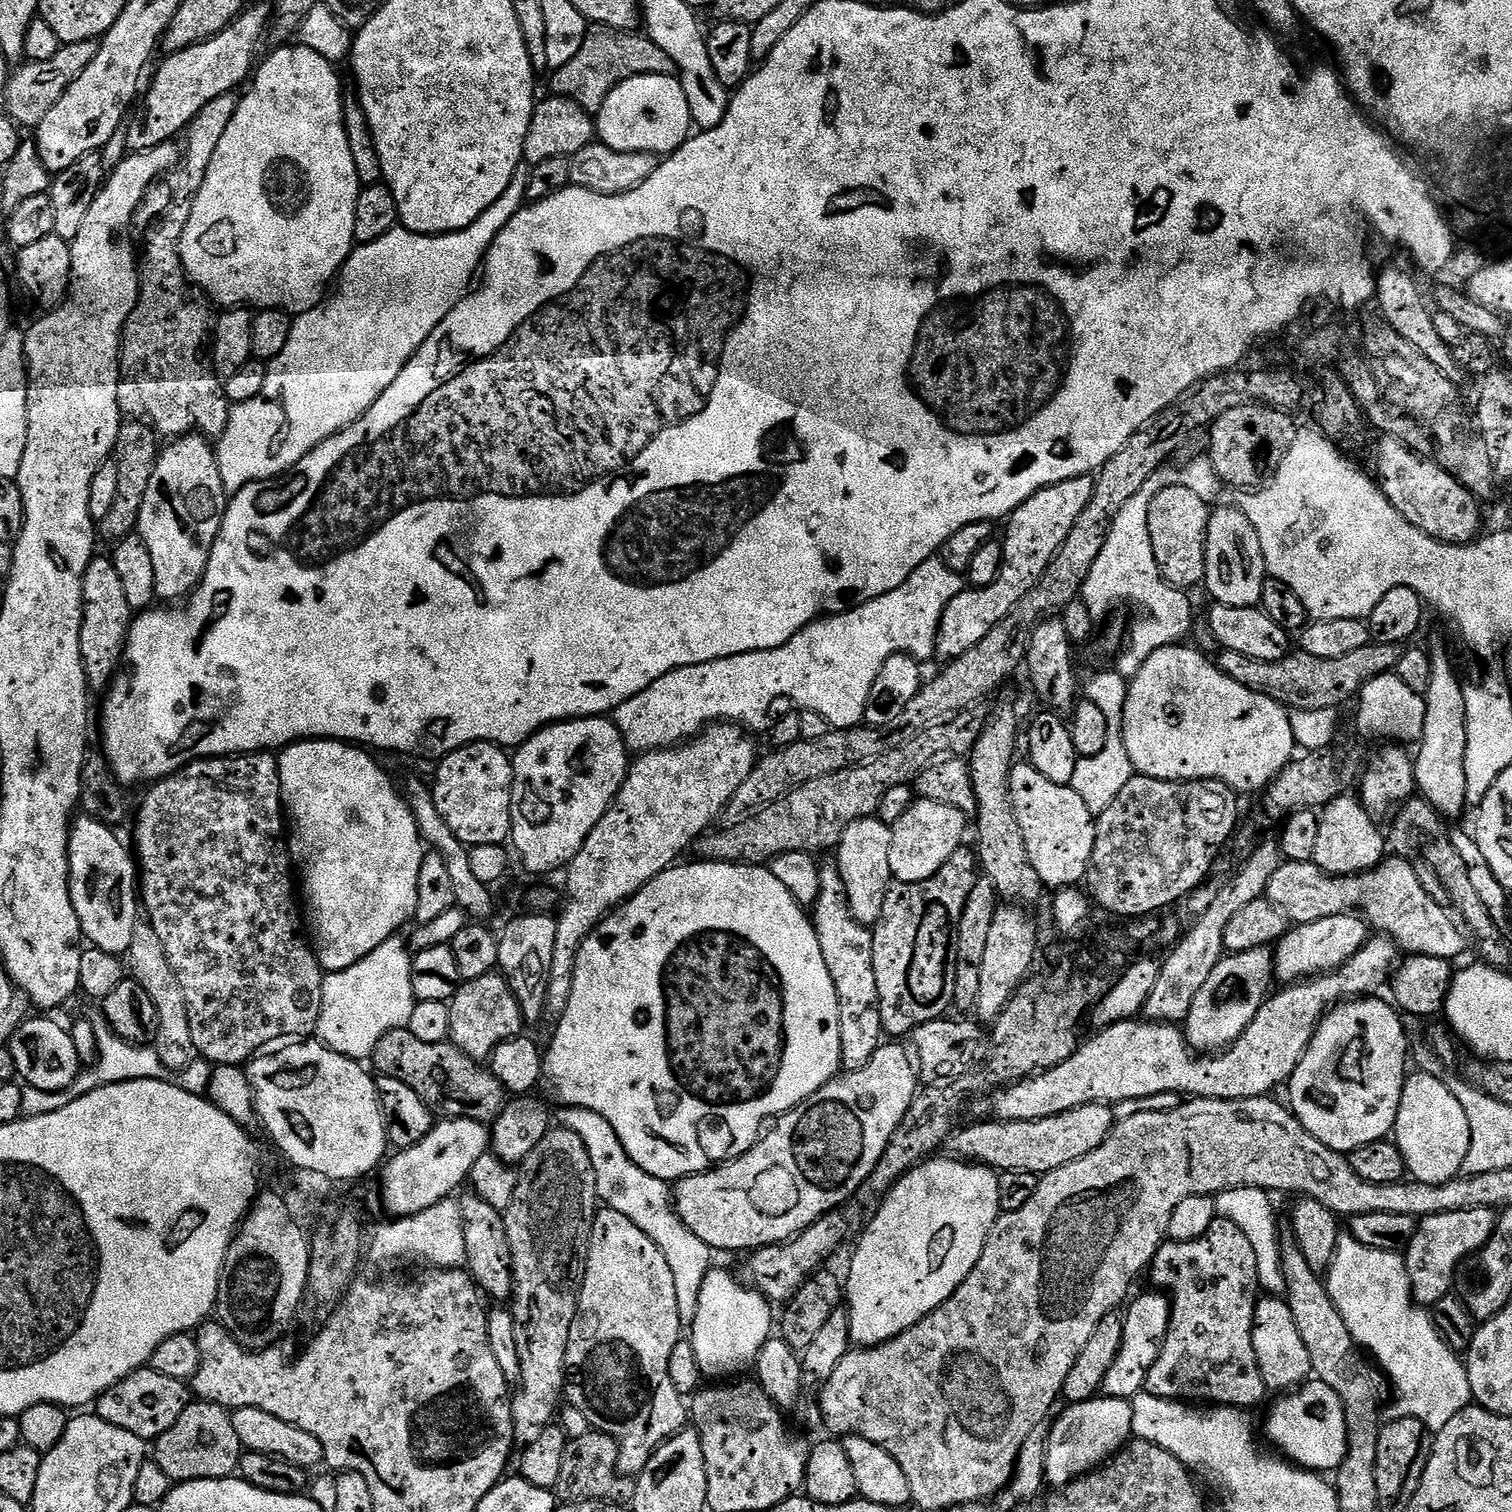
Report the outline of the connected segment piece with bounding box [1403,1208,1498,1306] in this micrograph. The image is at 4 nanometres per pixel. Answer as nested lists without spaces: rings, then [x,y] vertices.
[[[1475,1208],[1469,1212],[1447,1212],[1423,1217],[1416,1225],[1414,1238],[1410,1238],[1403,1253],[1413,1301],[1421,1306],[1435,1306],[1441,1298],[1449,1295],[1453,1291],[1461,1263],[1491,1238],[1497,1219],[1497,1213],[1491,1208]]]

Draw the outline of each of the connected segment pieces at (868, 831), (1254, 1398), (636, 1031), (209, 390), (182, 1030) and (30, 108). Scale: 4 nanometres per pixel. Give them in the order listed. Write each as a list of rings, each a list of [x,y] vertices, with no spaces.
[[[867,816],[864,820],[855,820],[847,828],[835,849],[834,863],[840,869],[842,882],[846,882],[846,898],[850,902],[850,910],[859,924],[875,926],[882,914],[886,894],[894,880],[890,870],[891,841],[891,827],[876,816]]]
[[[1217,1218],[1210,1226],[1210,1230],[1202,1238],[1197,1240],[1168,1240],[1161,1244],[1156,1257],[1152,1259],[1150,1273],[1157,1289],[1170,1294],[1170,1303],[1172,1306],[1172,1321],[1168,1324],[1168,1333],[1164,1339],[1162,1350],[1158,1354],[1158,1362],[1150,1366],[1148,1375],[1147,1391],[1160,1400],[1179,1400],[1181,1402],[1211,1402],[1216,1406],[1227,1406],[1230,1408],[1243,1408],[1252,1410],[1252,1407],[1259,1402],[1263,1396],[1266,1396],[1262,1370],[1258,1370],[1258,1358],[1254,1358],[1254,1342],[1252,1341],[1252,1327],[1254,1326],[1254,1310],[1256,1302],[1261,1295],[1262,1289],[1258,1282],[1258,1258],[1254,1258],[1254,1249],[1250,1247],[1250,1241],[1246,1239],[1246,1234],[1234,1226],[1234,1222],[1221,1220]]]
[[[680,862],[667,868],[662,874],[653,878],[649,884],[642,886],[642,890],[635,892],[629,900],[625,900],[615,910],[609,911],[592,933],[584,939],[578,950],[578,958],[574,966],[574,986],[570,990],[570,1002],[559,1017],[560,1025],[557,1026],[556,1033],[552,1036],[552,1045],[546,1048],[542,1056],[542,1092],[543,1088],[545,1092],[543,1095],[556,1106],[585,1107],[586,1110],[592,1110],[594,1114],[602,1114],[602,1118],[606,1118],[606,1122],[610,1122],[610,1126],[614,1126],[614,1134],[618,1134],[618,1142],[622,1142],[626,1154],[630,1154],[633,1162],[642,1166],[642,1170],[646,1170],[646,1174],[654,1174],[654,1178],[665,1182],[675,1182],[684,1176],[692,1176],[695,1172],[706,1172],[710,1166],[726,1164],[728,1161],[736,1160],[742,1154],[746,1154],[760,1139],[762,1135],[760,1123],[763,1120],[771,1121],[773,1118],[783,1116],[791,1108],[796,1108],[806,1098],[810,1098],[810,1094],[818,1091],[823,1084],[834,1079],[842,1068],[840,1039],[838,1038],[838,994],[834,982],[830,978],[830,970],[826,970],[826,961],[822,959],[822,946],[818,946],[816,928],[811,922],[809,913],[793,898],[790,890],[786,890],[786,886],[782,886],[782,882],[778,882],[778,878],[774,878],[771,867],[755,864],[717,864],[715,862],[684,863]]]
[[[232,94],[214,98],[214,102],[207,104],[200,111],[200,115],[195,116],[192,123],[188,125],[186,135],[183,137],[185,140],[184,144],[182,143],[182,155],[178,165],[180,177],[176,180],[176,201],[169,206],[160,228],[154,229],[148,236],[148,245],[144,248],[144,260],[142,256],[138,264],[140,301],[124,324],[120,346],[120,385],[118,386],[120,411],[149,424],[161,437],[186,436],[195,433],[197,429],[208,430],[204,428],[210,427],[211,424],[223,426],[228,421],[230,405],[224,396],[224,385],[212,368],[210,355],[210,333],[214,328],[214,312],[208,309],[209,301],[194,291],[187,274],[184,273],[180,257],[180,239],[186,222],[190,218],[192,197],[202,186],[206,178],[206,170],[210,170],[214,150],[218,150],[218,142],[222,142],[222,134],[226,134],[226,126],[230,126],[230,118],[234,118],[237,103],[237,97]]]
[[[138,922],[134,926],[134,938],[130,938],[130,946],[126,953],[126,968],[131,979],[136,981],[146,994],[150,994],[150,1002],[154,1002],[156,1007],[156,1034],[154,1037],[154,1047],[158,1058],[164,1063],[165,1069],[179,1070],[185,1068],[188,1063],[197,1059],[198,1053],[194,1046],[194,1038],[190,1038],[190,1014],[186,1006],[186,998],[182,994],[182,985],[178,982],[178,977],[174,975],[174,970],[170,970],[170,962],[166,958],[166,950],[162,947],[162,942],[158,938],[154,926],[147,922]]]
[[[87,40],[86,42],[74,42],[73,44],[61,44],[58,54],[47,62],[24,62],[13,71],[8,80],[6,90],[2,93],[2,100],[6,107],[7,115],[11,116],[17,124],[25,129],[35,129],[36,125],[58,106],[58,98],[66,94],[66,90],[90,66],[94,54],[98,54],[100,40]]]

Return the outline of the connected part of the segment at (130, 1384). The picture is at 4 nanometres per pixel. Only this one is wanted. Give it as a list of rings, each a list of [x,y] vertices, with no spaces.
[[[145,1366],[106,1389],[95,1401],[94,1412],[110,1422],[110,1426],[130,1430],[130,1434],[152,1442],[157,1436],[166,1434],[174,1422],[178,1422],[182,1410],[189,1403],[190,1392],[185,1381],[166,1378],[166,1374],[158,1374],[151,1366]]]

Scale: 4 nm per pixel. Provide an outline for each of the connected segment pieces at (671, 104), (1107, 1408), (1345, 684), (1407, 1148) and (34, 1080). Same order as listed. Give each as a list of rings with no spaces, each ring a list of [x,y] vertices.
[[[639,76],[622,82],[608,95],[600,112],[595,113],[594,123],[599,143],[610,146],[615,152],[655,153],[656,136],[664,132],[664,116],[680,112],[680,100],[672,88],[664,88],[663,76]]]
[[[1104,1396],[1081,1404],[1068,1404],[1065,1409],[1060,1417],[1057,1415],[1051,1421],[1048,1428],[1044,1479],[1056,1490],[1071,1484],[1076,1477],[1099,1468],[1133,1439],[1132,1406],[1129,1401]]]
[[[1369,642],[1362,650],[1354,650],[1342,658],[1314,658],[1314,654],[1296,650],[1278,662],[1258,662],[1246,654],[1221,651],[1218,667],[1234,682],[1254,690],[1274,702],[1297,712],[1306,710],[1340,710],[1348,699],[1359,697],[1362,689],[1379,676],[1387,676],[1398,666],[1405,645],[1374,644]]]
[[[1417,1071],[1404,1081],[1402,1102],[1394,1129],[1394,1143],[1400,1148],[1407,1175],[1417,1184],[1445,1184],[1465,1171],[1466,1154],[1474,1150],[1470,1122],[1443,1079]]]
[[[25,1019],[10,1041],[10,1051],[14,1058],[17,1077],[27,1087],[37,1088],[42,1092],[67,1093],[67,1088],[79,1078],[82,1071],[80,1055],[72,1045],[72,1033],[56,1028],[52,1020],[32,1019]]]

